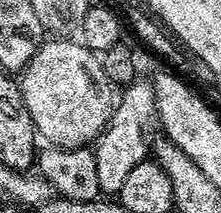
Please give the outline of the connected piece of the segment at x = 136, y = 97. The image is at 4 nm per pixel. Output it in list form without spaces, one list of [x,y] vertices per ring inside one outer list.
[[[135,79],[120,93],[123,94],[118,94],[115,108],[111,111],[111,122],[104,127],[102,133],[99,134],[98,141],[94,142],[93,145],[93,152],[97,159],[97,183],[99,184],[99,192],[103,195],[119,194],[121,183],[125,183],[125,178],[129,176],[129,171],[133,171],[133,167],[137,167],[137,163],[148,160],[149,141],[147,145],[147,137],[143,134],[143,125],[152,124],[154,126],[157,121],[155,87],[150,80],[141,81],[141,79]]]

